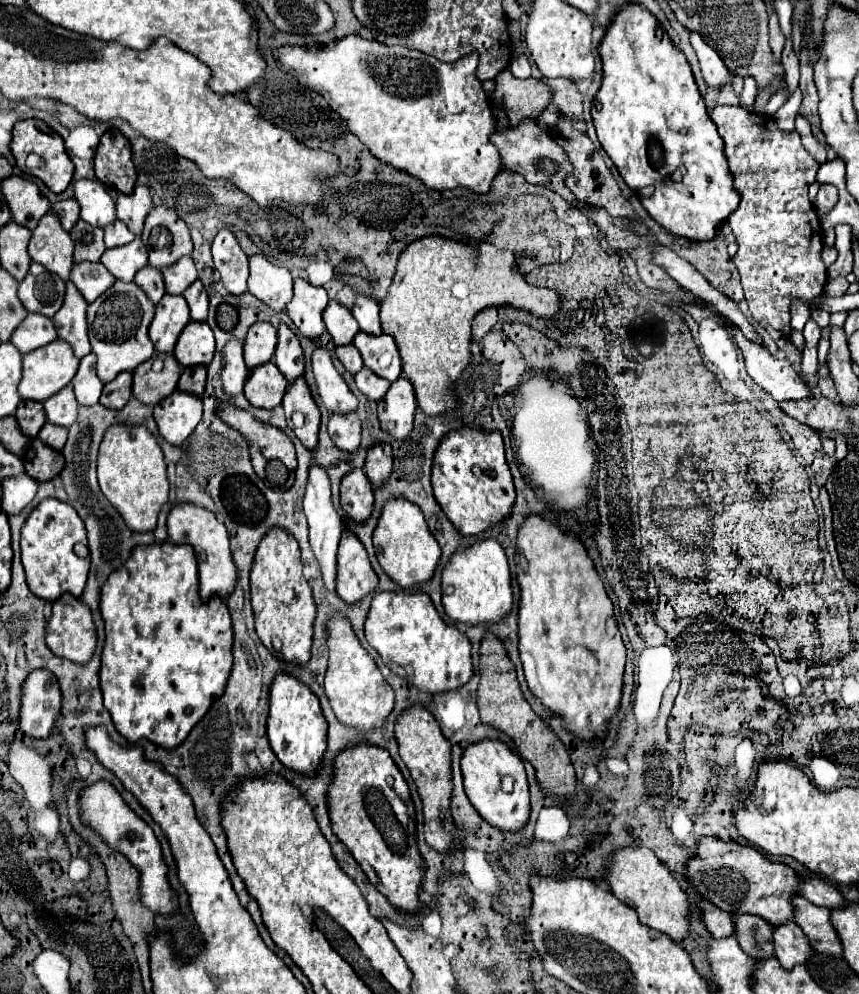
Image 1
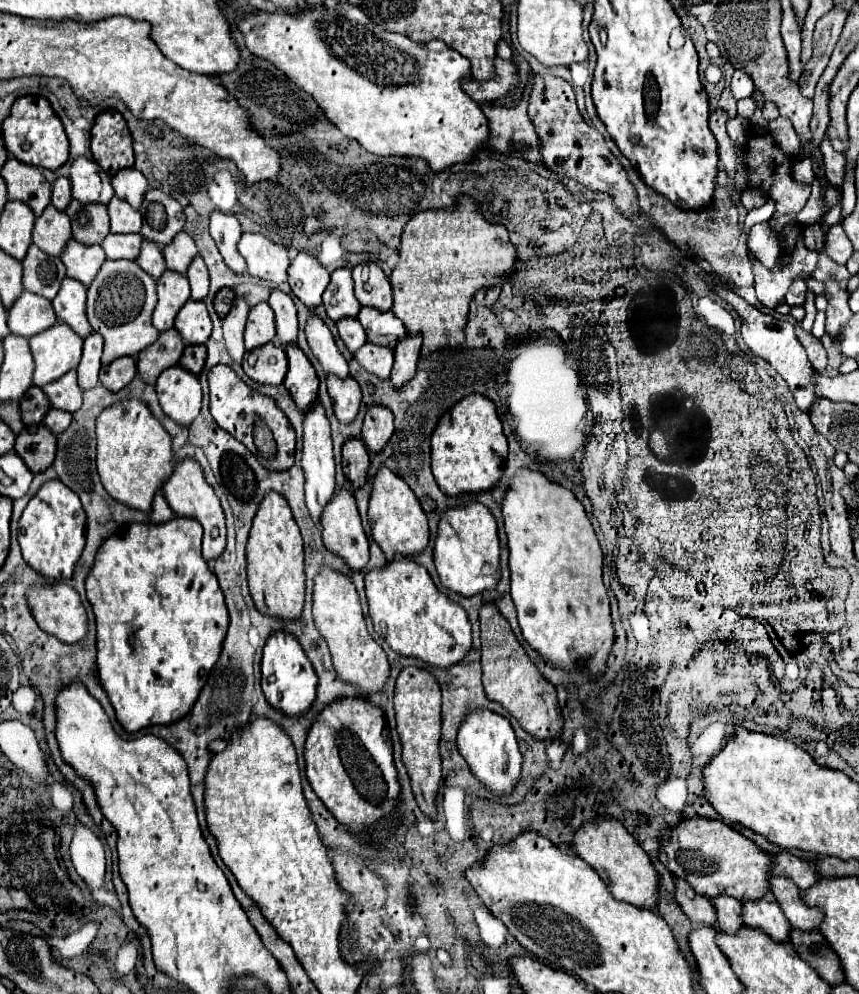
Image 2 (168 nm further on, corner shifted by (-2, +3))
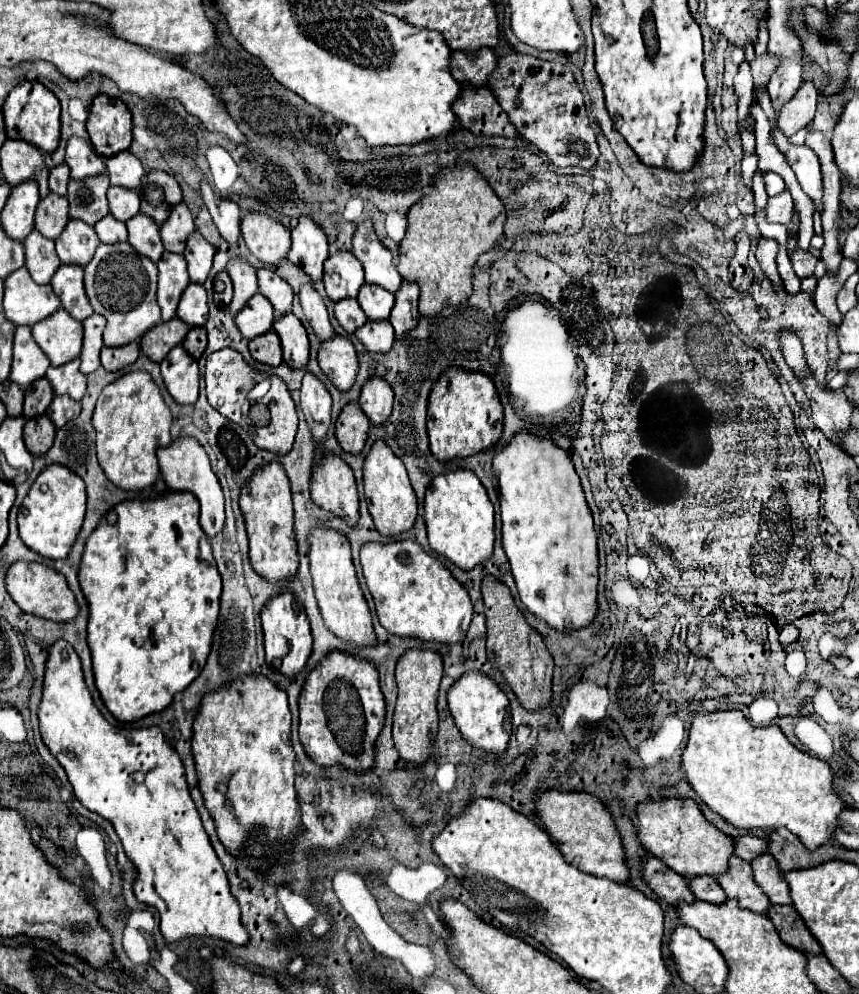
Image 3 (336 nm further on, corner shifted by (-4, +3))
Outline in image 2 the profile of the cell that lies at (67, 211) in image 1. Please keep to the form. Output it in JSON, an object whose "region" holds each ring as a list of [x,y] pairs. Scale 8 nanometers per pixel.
{"region":[[[61,177],[53,183],[53,191],[51,191],[51,203],[53,207],[57,207],[57,211],[65,211],[67,205],[71,203],[71,185],[69,185],[69,179]]]}

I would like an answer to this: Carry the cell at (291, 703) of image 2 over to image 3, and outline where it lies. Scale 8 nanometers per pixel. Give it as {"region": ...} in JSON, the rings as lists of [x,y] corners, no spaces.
{"region":[[[281,591],[279,595],[271,597],[263,609],[261,609],[261,621],[263,621],[263,635],[265,635],[265,655],[267,663],[273,669],[279,669],[287,677],[295,677],[307,663],[307,657],[311,653],[311,629],[309,619],[303,609],[303,603],[295,599],[289,591]]]}

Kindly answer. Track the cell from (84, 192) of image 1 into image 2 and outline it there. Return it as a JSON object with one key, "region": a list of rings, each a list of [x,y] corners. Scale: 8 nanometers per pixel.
{"region":[[[77,157],[71,167],[71,191],[73,199],[89,205],[89,203],[103,203],[107,205],[113,199],[115,191],[111,187],[111,177],[97,167],[95,161],[85,157]]]}

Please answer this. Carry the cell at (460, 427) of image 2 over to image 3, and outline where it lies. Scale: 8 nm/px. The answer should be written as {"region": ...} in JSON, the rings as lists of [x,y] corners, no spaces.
{"region":[[[449,367],[431,389],[427,405],[427,433],[431,441],[431,453],[439,461],[457,457],[469,457],[489,449],[503,429],[503,407],[499,393],[489,375],[479,371],[463,371]]]}

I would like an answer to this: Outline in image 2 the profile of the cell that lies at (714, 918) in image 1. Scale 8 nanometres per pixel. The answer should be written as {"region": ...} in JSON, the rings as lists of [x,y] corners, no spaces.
{"region":[[[677,879],[677,901],[683,909],[683,913],[693,921],[701,925],[717,925],[717,911],[713,903],[693,891],[685,879]]]}

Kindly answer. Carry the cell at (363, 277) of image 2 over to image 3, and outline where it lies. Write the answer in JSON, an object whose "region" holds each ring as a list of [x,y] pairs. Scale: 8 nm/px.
{"region":[[[365,219],[355,227],[353,255],[363,263],[367,283],[381,285],[391,293],[399,289],[401,275],[393,263],[393,253],[377,237],[371,219]]]}

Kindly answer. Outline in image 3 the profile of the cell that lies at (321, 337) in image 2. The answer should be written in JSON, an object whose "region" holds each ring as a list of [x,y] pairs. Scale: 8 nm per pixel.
{"region":[[[311,283],[301,285],[299,299],[301,299],[303,313],[305,313],[305,317],[309,319],[311,327],[315,329],[317,337],[319,337],[321,341],[331,339],[335,331],[333,331],[333,327],[331,327],[331,323],[329,323],[329,313],[327,313],[327,309],[325,309],[323,297],[313,289]]]}

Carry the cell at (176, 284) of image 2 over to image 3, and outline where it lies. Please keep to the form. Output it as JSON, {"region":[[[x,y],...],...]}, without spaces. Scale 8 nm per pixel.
{"region":[[[163,251],[157,261],[159,267],[159,287],[157,287],[157,303],[161,307],[163,321],[169,321],[179,305],[181,293],[191,283],[185,267],[185,257],[175,255],[171,251]]]}

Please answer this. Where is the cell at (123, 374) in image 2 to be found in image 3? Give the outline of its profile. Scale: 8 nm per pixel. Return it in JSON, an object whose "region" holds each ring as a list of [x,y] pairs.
{"region":[[[127,343],[123,347],[103,347],[101,365],[107,371],[117,371],[139,357],[139,343]]]}

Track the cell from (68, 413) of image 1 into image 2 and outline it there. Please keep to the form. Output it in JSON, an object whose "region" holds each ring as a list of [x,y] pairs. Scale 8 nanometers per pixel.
{"region":[[[71,369],[61,379],[45,385],[45,395],[53,409],[75,413],[81,407],[81,389],[77,385],[77,373]]]}

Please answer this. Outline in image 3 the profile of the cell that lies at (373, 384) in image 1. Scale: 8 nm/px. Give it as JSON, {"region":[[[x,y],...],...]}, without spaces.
{"region":[[[371,319],[363,327],[359,327],[359,331],[355,331],[355,335],[373,353],[387,353],[395,339],[395,333],[393,333],[393,327],[389,321],[387,323],[371,323]]]}

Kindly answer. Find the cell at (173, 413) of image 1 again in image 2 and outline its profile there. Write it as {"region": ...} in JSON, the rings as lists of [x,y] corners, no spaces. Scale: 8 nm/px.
{"region":[[[175,365],[165,369],[159,375],[155,389],[163,413],[171,417],[177,425],[189,427],[199,415],[203,391],[199,379],[183,367]]]}

